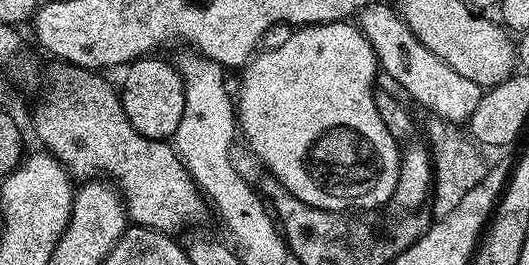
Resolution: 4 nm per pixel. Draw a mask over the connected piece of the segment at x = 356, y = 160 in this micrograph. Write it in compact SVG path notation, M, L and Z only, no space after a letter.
M352 21L343 22L316 22L314 26L302 26L292 31L293 35L286 40L282 46L269 50L266 54L258 53L245 63L241 74L241 91L235 94L235 109L239 121L245 126L245 131L253 138L254 147L261 154L262 167L269 170L268 173L276 178L282 186L303 200L309 206L320 210L339 210L350 212L376 211L389 205L389 189L395 181L393 177L393 164L396 153L391 148L389 134L383 133L383 120L375 108L375 96L373 91L377 74L379 78L379 67L377 57L371 48L371 44L361 35L360 29Z

